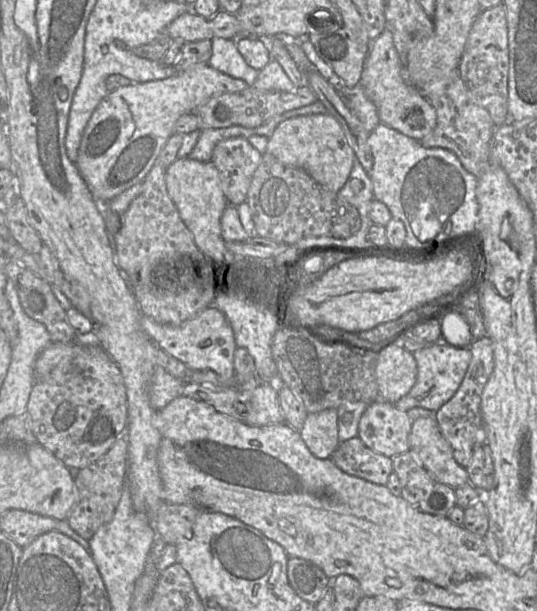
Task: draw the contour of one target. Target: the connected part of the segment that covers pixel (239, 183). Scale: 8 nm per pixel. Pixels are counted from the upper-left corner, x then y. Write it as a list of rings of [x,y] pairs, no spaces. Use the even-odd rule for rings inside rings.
[[[244,137],[228,138],[215,146],[211,162],[218,171],[228,205],[245,202],[262,156]]]

